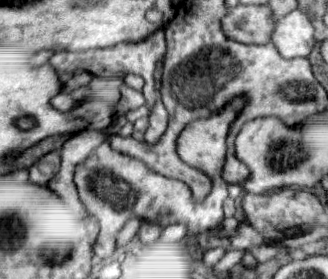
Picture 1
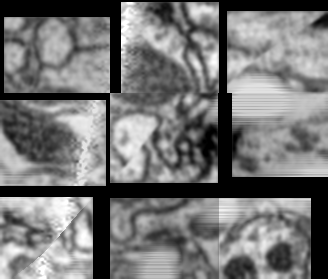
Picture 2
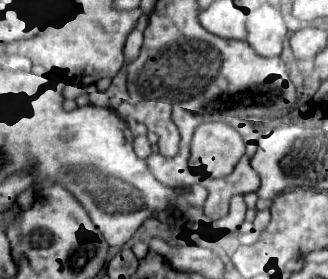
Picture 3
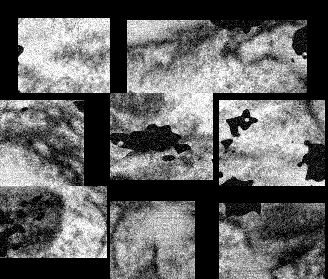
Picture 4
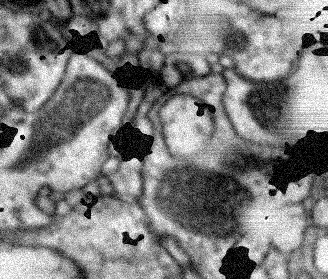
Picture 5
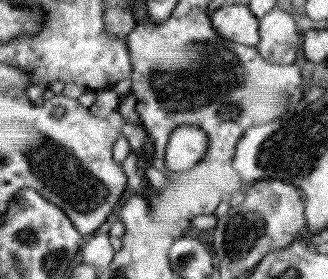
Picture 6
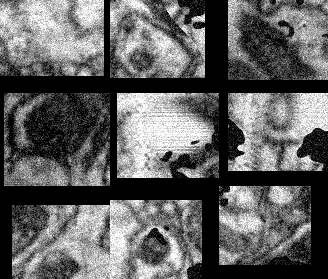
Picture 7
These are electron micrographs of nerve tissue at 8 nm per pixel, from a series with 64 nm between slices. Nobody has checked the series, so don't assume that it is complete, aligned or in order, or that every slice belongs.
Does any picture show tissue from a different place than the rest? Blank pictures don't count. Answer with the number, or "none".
4

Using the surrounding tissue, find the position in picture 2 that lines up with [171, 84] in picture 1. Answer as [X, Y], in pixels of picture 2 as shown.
[177, 84]

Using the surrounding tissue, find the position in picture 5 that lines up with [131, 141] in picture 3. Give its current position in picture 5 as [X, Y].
[106, 151]

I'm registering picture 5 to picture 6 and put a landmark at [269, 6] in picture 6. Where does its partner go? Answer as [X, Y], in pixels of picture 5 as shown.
[277, 258]

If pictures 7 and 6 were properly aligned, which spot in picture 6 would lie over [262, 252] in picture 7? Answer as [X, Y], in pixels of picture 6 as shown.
[295, 105]

